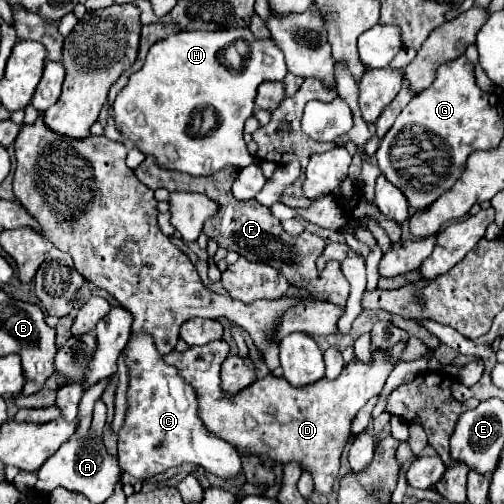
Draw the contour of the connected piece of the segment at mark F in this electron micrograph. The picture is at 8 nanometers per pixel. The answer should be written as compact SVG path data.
M147 157L141 163L141 167L135 171L139 181L145 183L153 191L163 187L167 191L199 191L199 193L205 193L207 197L211 197L213 201L219 203L219 231L205 231L205 235L209 239L215 237L219 247L235 251L241 257L245 257L247 261L255 261L257 257L261 257L259 259L261 263L269 263L271 267L281 271L281 275L287 277L287 281L291 285L295 285L297 289L305 289L307 297L317 299L317 301L335 303L335 305L343 307L347 297L349 297L349 283L341 271L341 263L339 261L327 261L323 271L319 271L315 265L317 257L325 249L325 241L319 235L309 233L307 229L303 235L291 237L289 233L283 231L281 223L275 221L275 217L271 215L271 211L267 207L259 205L255 199L251 199L251 201L235 199L231 193L231 183L235 181L237 173L239 173L239 169L227 167L227 169L221 169L219 173L213 173L211 177L187 177L185 173L171 173L171 169L159 169L159 165L155 165L155 157Z

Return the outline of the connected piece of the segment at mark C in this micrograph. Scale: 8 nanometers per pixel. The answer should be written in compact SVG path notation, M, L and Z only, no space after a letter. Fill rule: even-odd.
M131 333L125 347L125 365L129 373L127 413L117 433L117 453L123 473L149 479L181 463L195 463L223 479L231 479L241 471L237 449L203 425L197 415L197 395L193 387L173 365L163 361L151 333Z

